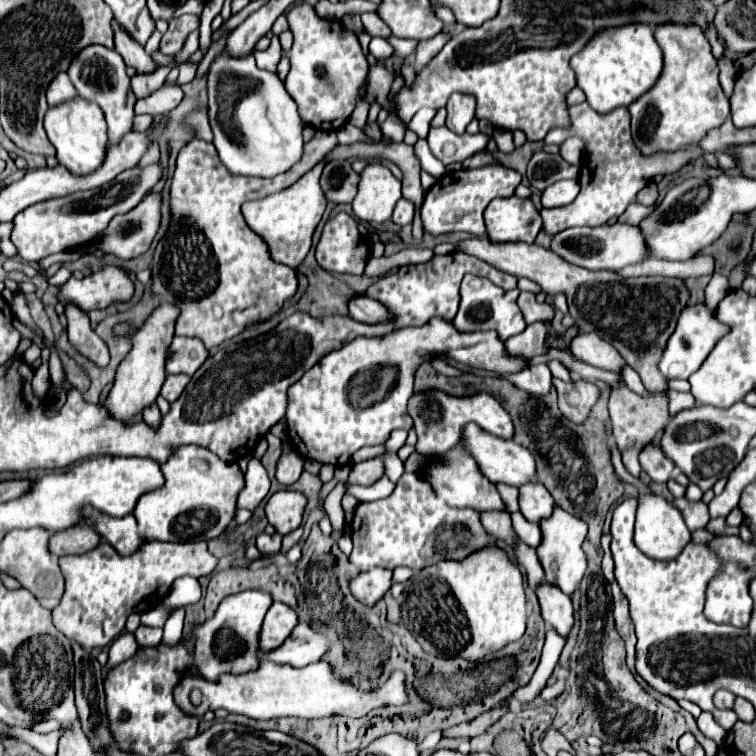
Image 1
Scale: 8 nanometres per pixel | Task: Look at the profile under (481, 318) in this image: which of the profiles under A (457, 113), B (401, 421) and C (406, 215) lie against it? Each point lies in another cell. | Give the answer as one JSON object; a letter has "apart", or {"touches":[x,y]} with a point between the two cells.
{"A":"apart","B":{"touches":[479,331]},"C":"apart"}

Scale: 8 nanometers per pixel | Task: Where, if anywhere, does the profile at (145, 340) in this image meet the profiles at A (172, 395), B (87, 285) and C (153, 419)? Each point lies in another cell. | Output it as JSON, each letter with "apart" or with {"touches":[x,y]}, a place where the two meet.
{"A":{"touches":[162,385]},"B":"apart","C":{"touches":[148,407]}}

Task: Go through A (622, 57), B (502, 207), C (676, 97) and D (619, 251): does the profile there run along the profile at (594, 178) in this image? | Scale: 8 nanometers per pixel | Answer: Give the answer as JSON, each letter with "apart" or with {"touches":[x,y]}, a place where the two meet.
{"A":{"touches":[603,113]},"B":{"touches":[541,220]},"C":{"touches":[638,149]},"D":{"touches":[580,226]}}

